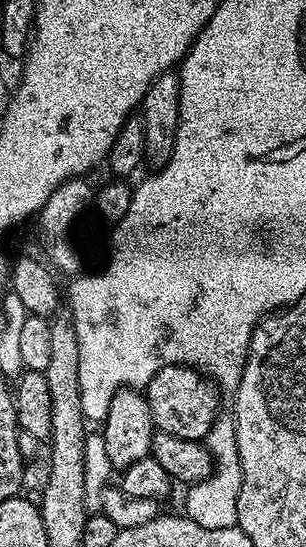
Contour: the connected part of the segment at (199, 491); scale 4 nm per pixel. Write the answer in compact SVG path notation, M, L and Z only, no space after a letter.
M228 417L217 418L210 429L206 446L212 454L213 473L210 478L187 488L188 496L184 499L183 514L202 529L226 529L236 526L238 521L238 493L242 493L242 465L238 457L236 440L236 420Z

